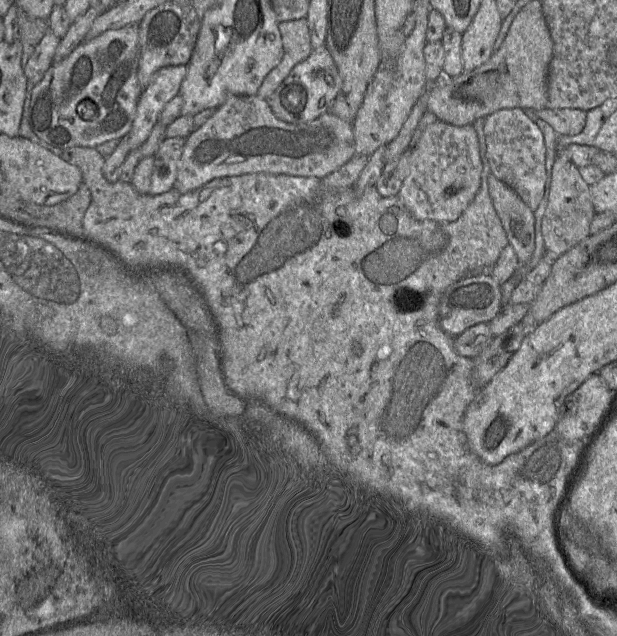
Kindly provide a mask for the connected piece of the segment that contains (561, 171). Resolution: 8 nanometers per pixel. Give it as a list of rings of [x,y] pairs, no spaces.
[[[557,143],[548,203],[541,223],[546,252],[558,257],[587,238],[595,214],[590,186],[582,179],[579,168],[565,155],[565,147]]]

